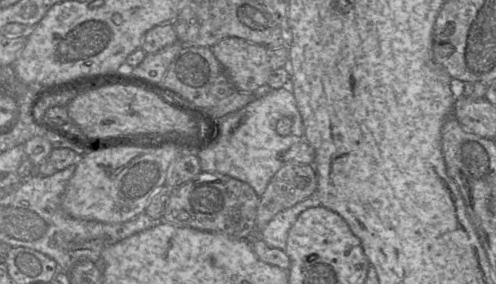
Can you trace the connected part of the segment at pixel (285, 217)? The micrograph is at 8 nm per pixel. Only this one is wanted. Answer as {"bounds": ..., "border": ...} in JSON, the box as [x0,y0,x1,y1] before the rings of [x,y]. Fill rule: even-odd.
{"bounds":[260,198,314,250],"border":[[[308,198],[277,213],[260,232],[260,239],[269,247],[286,250],[290,228],[293,226],[298,216],[311,207],[314,207],[314,204],[313,201]]]}

